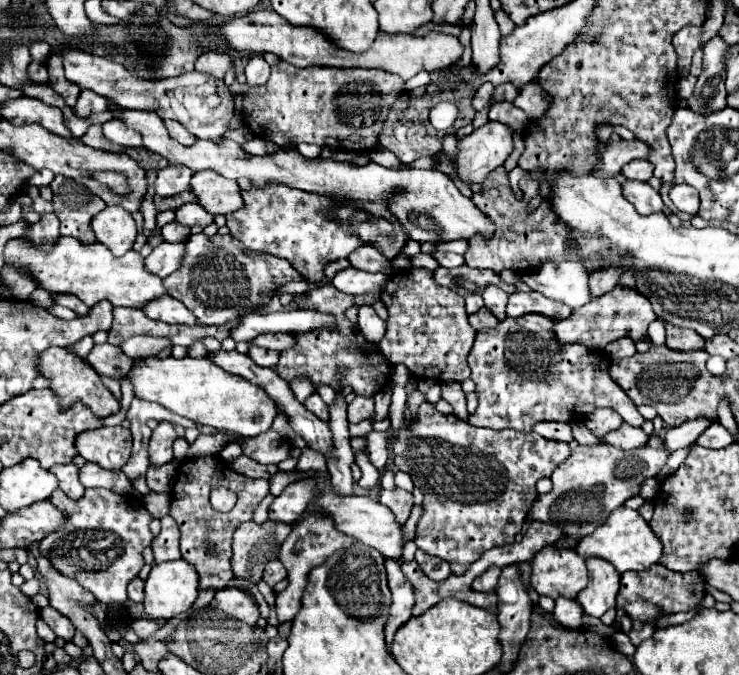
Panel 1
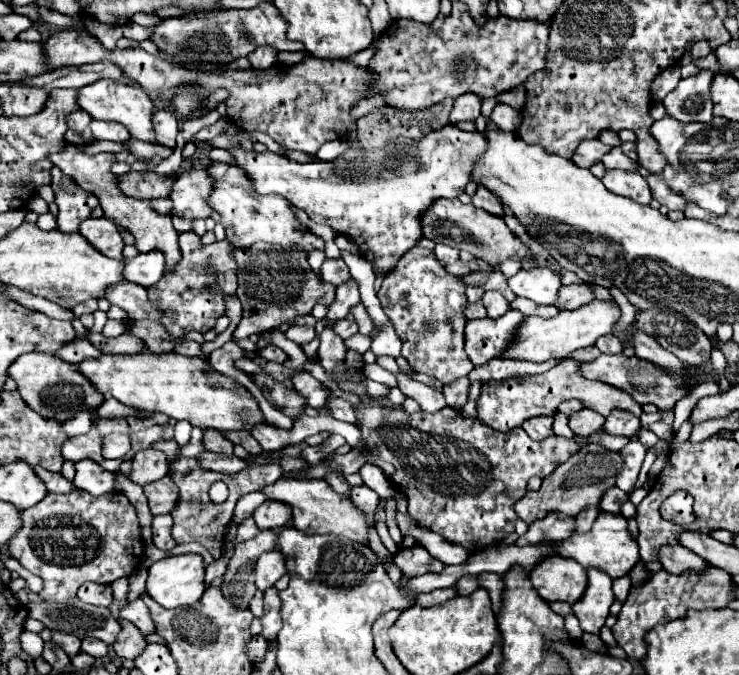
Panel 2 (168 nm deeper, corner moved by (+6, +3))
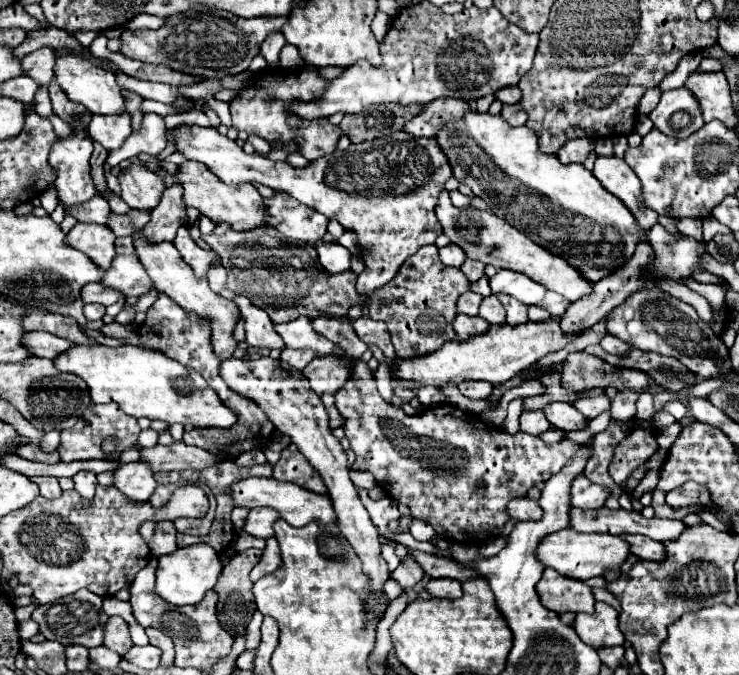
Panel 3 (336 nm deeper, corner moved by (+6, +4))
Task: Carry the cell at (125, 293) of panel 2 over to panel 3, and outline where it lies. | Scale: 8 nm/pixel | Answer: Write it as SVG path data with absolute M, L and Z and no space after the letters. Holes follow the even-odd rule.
M100 283L84 285L84 289L80 291L80 297L82 297L84 305L88 305L88 303L100 303L100 305L104 305L104 307L108 307L108 305L116 303L118 299L122 299L120 293L108 289L108 287L100 285Z

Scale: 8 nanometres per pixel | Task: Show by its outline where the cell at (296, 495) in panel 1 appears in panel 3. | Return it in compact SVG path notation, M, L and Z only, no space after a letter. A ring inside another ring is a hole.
M252 509L246 517L244 523L244 531L252 537L260 537L260 539L268 539L274 535L272 523L278 519L280 515L274 509Z

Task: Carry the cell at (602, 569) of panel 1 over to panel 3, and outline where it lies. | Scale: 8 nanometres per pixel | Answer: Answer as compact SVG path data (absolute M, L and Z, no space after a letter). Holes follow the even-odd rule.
M600 601L596 603L596 611L592 615L576 615L574 629L580 635L580 639L594 649L624 645L624 635L618 629L618 611Z

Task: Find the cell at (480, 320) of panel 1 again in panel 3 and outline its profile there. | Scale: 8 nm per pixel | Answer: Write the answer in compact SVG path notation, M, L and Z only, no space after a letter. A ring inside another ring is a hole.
M466 291L466 293L458 299L458 313L470 315L470 317L478 315L478 307L480 307L482 299L484 299L484 297L478 295L478 293L474 293L474 291Z

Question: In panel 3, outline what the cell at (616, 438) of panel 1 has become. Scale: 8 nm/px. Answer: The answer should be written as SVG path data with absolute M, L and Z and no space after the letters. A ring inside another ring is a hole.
M622 389L612 399L612 417L618 421L630 421L636 415L636 401L640 393L634 389Z

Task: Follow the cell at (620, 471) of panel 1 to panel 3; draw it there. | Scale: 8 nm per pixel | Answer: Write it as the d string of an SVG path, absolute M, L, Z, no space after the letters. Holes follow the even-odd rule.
M520 497L520 499L514 499L512 503L508 503L508 515L514 521L536 521L542 517L542 509L538 507L536 501Z

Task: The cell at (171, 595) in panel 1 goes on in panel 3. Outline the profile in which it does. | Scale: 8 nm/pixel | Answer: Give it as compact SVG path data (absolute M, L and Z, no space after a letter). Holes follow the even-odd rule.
M198 543L192 547L176 549L172 555L160 557L156 571L156 593L172 605L196 605L198 601L202 601L206 591L214 589L222 567L224 565L220 561L220 553L216 553L216 549L212 549L210 545Z

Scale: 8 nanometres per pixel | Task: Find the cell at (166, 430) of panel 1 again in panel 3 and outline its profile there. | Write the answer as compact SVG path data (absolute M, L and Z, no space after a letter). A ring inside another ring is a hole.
M128 463L114 473L114 487L134 503L148 503L156 489L156 479L148 465Z

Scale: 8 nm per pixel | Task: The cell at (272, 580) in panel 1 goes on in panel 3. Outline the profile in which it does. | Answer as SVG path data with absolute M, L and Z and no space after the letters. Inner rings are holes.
M272 537L266 541L266 549L264 549L264 555L260 559L260 563L252 569L250 573L250 579L252 581L258 581L270 573L276 571L276 567L280 567L282 561L280 561L280 547L278 547L278 541Z

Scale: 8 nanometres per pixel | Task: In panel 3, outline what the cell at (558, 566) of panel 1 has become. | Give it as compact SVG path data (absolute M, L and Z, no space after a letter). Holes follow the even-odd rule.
M544 569L542 579L536 585L540 601L546 609L556 613L592 613L594 611L594 595L590 587L582 581L562 577L554 569Z

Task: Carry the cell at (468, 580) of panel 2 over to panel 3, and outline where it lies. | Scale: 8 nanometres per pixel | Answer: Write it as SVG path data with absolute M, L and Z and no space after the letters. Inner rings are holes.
M430 579L426 585L426 591L430 597L438 597L438 599L462 597L462 587L460 587L460 581L456 579Z

